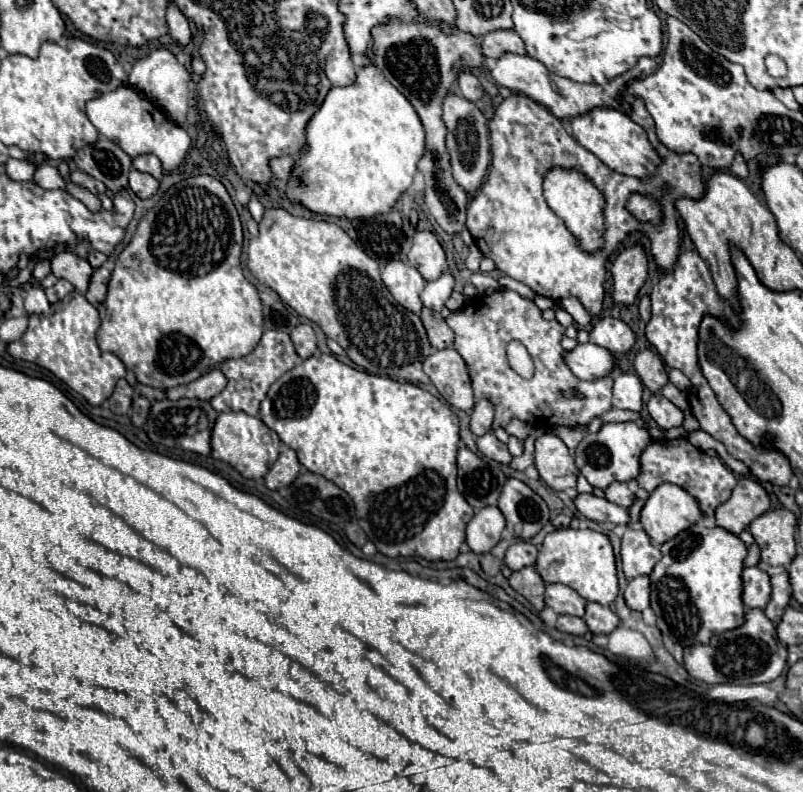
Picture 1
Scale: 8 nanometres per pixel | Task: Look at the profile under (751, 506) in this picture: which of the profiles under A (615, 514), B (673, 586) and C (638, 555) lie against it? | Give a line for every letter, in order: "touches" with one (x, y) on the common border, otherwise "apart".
A: apart
B: touches (726, 529)
C: apart

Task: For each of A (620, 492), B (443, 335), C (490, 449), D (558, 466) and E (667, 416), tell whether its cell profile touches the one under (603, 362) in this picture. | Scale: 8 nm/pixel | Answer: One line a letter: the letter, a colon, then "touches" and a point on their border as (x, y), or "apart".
A: apart
B: apart
C: apart
D: apart
E: apart

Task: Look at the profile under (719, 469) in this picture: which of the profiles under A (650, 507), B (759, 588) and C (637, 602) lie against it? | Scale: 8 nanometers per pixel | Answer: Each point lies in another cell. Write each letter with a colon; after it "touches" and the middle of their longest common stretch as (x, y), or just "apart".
A: touches (684, 490)
B: apart
C: apart

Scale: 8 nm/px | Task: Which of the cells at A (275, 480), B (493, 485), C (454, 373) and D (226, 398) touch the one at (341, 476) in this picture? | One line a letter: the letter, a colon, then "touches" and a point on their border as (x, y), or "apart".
A: touches (296, 455)
B: touches (456, 481)
C: touches (449, 404)
D: touches (272, 383)

